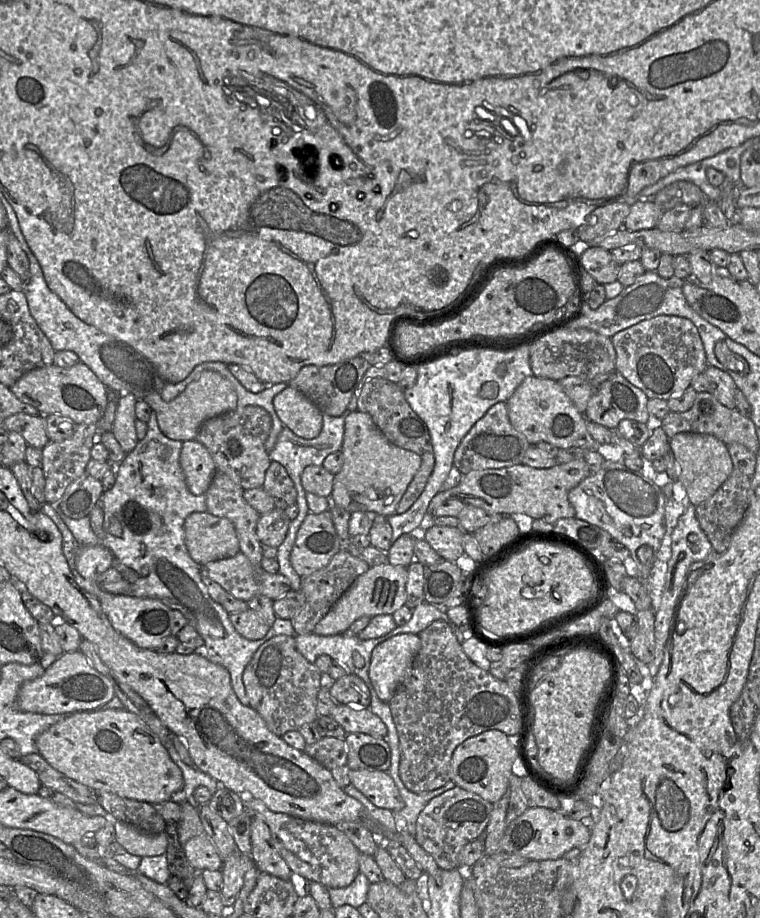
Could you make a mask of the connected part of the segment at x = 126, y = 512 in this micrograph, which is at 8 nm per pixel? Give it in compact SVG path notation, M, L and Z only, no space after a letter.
M152 410L147 424L147 433L139 440L132 451L115 468L115 483L100 496L103 511L102 533L96 535L102 545L107 547L120 563L129 567L136 575L135 582L130 583L128 596L136 598L153 598L161 601L172 610L181 612L203 638L202 654L211 662L223 666L231 677L232 688L244 706L250 706L243 683L243 672L257 649L266 641L248 640L233 627L228 612L209 595L200 575L198 565L189 555L185 544L184 522L194 512L206 512L206 496L193 495L186 484L180 466L182 442L166 437L160 430L157 414Z

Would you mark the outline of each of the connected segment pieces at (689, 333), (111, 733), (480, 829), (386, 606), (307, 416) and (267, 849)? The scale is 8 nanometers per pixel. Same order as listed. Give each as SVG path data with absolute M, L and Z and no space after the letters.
M660 315L643 320L616 333L611 337L611 341L616 351L615 369L631 384L641 389L649 399L658 398L668 401L672 397L679 396L708 365L697 328L689 319L680 316Z
M124 709L76 712L51 725L35 740L38 754L68 778L121 798L155 804L179 796L184 780L159 738Z
M459 786L431 799L420 812L416 821L414 838L429 853L442 870L460 868L459 854L463 847L483 838L490 820L493 804Z
M389 563L370 567L356 578L352 585L335 602L328 613L314 627L313 633L332 636L346 633L357 619L368 616L392 615L406 603L407 567Z
M291 385L273 398L274 409L294 434L305 439L317 437L323 425L321 410Z
M251 814L251 858L261 873L283 880L295 878L286 861L275 848L270 829L262 817Z

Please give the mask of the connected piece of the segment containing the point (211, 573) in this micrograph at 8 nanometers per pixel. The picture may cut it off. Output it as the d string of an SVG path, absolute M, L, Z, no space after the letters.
M242 552L201 567L211 580L246 603L256 595L263 595L274 601L291 590L290 582L285 576L268 573L262 567L254 567Z

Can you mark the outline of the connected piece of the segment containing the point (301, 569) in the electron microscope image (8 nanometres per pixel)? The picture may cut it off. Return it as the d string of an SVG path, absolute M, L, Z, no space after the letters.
M330 510L308 513L296 535L290 563L300 577L325 567L341 549Z

